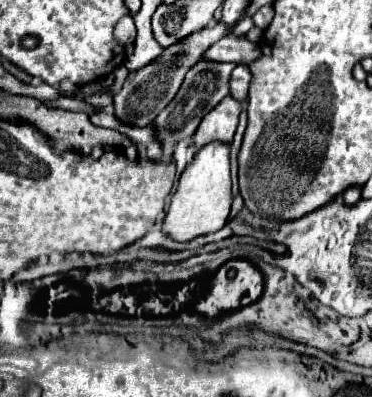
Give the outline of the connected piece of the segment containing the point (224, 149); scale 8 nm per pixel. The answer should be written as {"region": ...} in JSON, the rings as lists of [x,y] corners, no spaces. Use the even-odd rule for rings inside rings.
{"region":[[[209,143],[197,151],[191,165],[183,171],[161,231],[173,241],[193,241],[195,237],[215,233],[229,221],[231,201],[229,145]]]}

